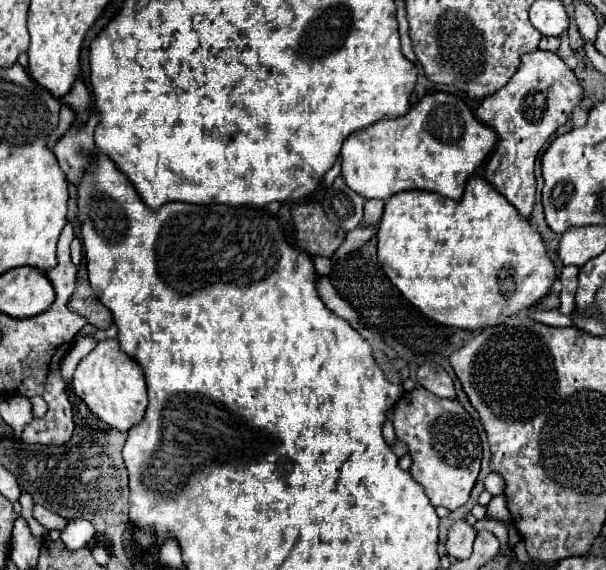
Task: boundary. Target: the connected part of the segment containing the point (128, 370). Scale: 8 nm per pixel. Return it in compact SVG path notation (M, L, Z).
M118 339L98 341L98 345L78 363L72 387L94 415L118 431L128 431L144 419L144 409L148 405L144 373L134 359L120 351Z

